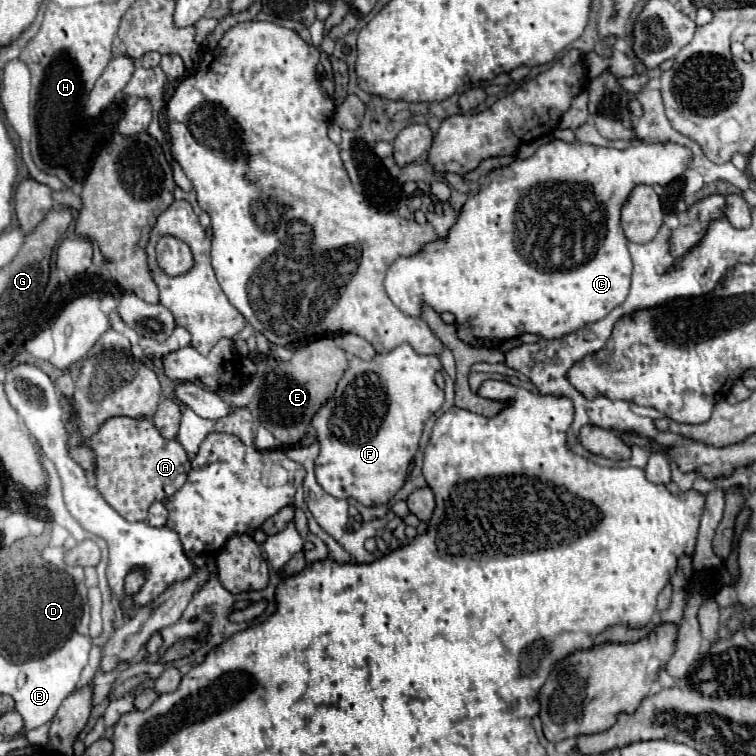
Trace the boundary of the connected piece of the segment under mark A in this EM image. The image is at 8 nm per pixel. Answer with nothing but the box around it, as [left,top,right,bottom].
[88,416,190,522]

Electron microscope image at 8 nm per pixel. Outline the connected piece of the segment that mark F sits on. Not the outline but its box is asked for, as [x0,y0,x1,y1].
[312,344,444,506]

